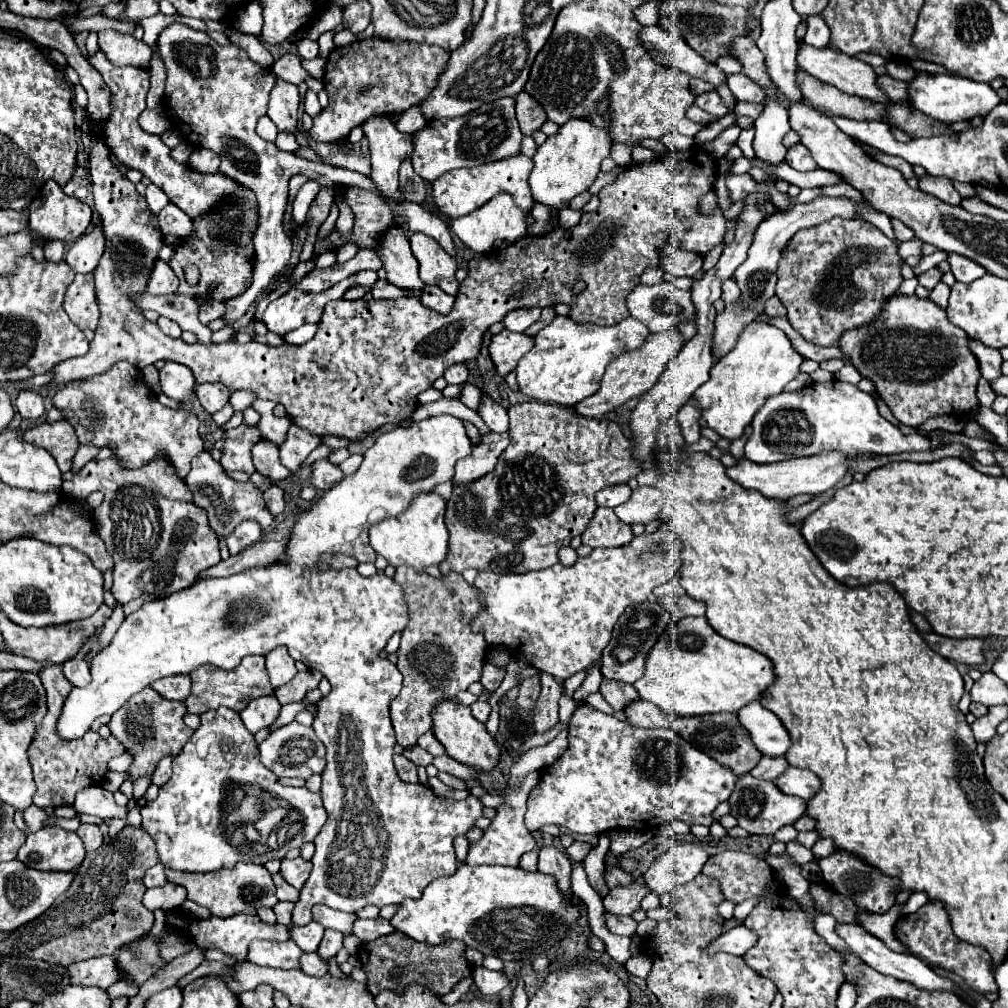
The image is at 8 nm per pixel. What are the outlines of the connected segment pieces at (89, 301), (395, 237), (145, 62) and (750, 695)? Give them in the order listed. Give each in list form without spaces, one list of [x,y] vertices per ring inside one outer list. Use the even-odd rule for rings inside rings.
[[[75,274],[75,280],[65,292],[63,308],[73,324],[81,330],[95,331],[100,319],[100,310],[95,300],[93,274]]]
[[[391,226],[381,240],[377,254],[381,256],[383,268],[387,270],[387,280],[393,286],[401,290],[423,290],[425,284],[419,278],[419,266],[411,254],[405,230]]]
[[[101,30],[97,36],[101,52],[117,66],[149,68],[153,50],[143,40],[137,40],[129,34],[119,34],[115,30]]]
[[[681,618],[673,622],[655,642],[645,664],[645,674],[633,684],[639,692],[639,698],[653,702],[665,712],[677,716],[701,716],[715,712],[737,714],[737,710],[747,702],[759,700],[761,692],[767,690],[775,678],[769,658],[743,644],[735,644],[731,640],[725,640],[723,636],[717,636],[717,632],[709,626],[707,618]]]

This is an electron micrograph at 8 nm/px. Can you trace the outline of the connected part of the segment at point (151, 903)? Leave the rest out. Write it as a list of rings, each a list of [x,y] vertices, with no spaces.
[[[167,882],[165,886],[159,886],[159,888],[147,888],[147,892],[143,894],[143,906],[147,910],[155,910],[155,908],[161,908],[161,910],[175,910],[179,908],[187,898],[187,892],[177,886],[177,884],[171,884]]]

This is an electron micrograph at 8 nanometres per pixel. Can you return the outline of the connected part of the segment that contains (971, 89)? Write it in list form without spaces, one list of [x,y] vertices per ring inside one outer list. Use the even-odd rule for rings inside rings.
[[[921,72],[917,78],[909,84],[909,104],[923,114],[951,124],[951,122],[961,122],[961,120],[971,120],[975,116],[987,116],[993,106],[1001,104],[999,94],[985,82],[975,82],[959,76],[947,76],[947,74],[927,74]]]

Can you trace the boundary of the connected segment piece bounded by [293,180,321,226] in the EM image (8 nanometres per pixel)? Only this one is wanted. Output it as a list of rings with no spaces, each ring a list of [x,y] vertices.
[[[309,180],[301,186],[301,190],[297,192],[295,200],[293,200],[293,218],[297,220],[297,226],[303,224],[305,220],[305,214],[309,210],[309,204],[313,202],[313,198],[317,196],[317,192],[321,190],[321,184],[315,182],[315,180]]]

